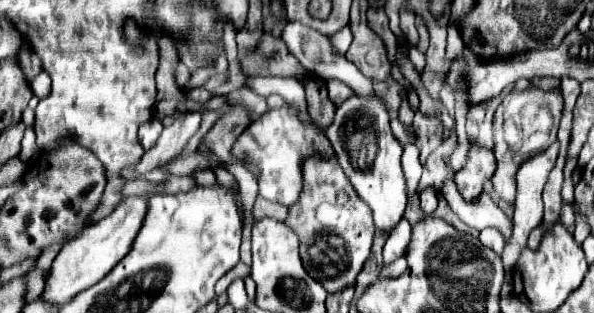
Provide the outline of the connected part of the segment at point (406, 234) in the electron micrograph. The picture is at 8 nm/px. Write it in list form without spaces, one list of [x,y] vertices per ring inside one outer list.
[[[401,220],[393,234],[389,234],[385,246],[383,246],[383,262],[393,262],[395,258],[403,256],[403,250],[407,248],[407,242],[411,238],[411,224],[407,220]]]

